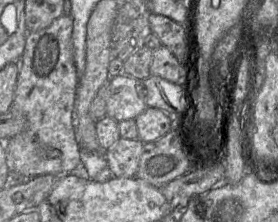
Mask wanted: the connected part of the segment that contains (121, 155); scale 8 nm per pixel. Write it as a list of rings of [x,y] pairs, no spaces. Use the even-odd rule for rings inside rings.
[[[121,138],[105,151],[108,166],[115,177],[136,176],[143,142],[138,139]]]

